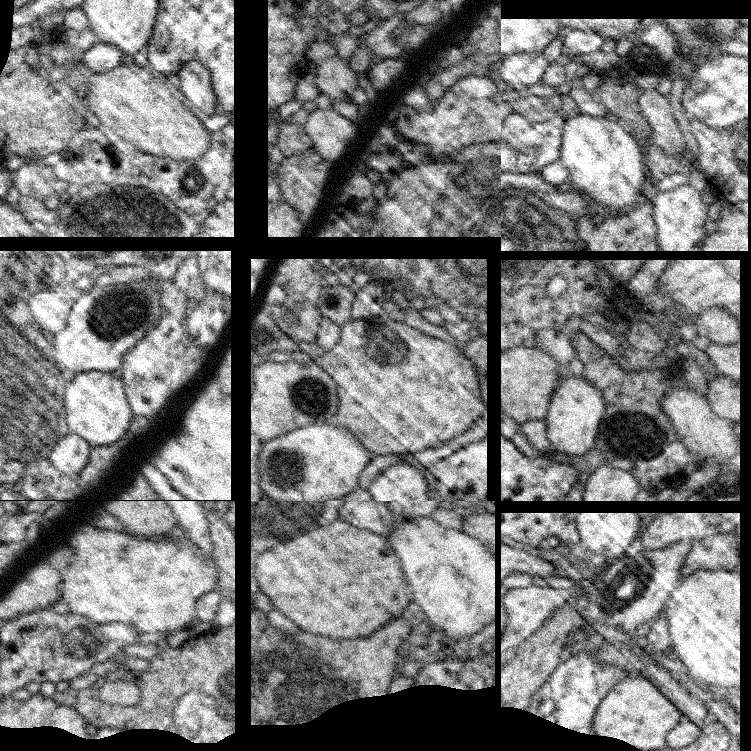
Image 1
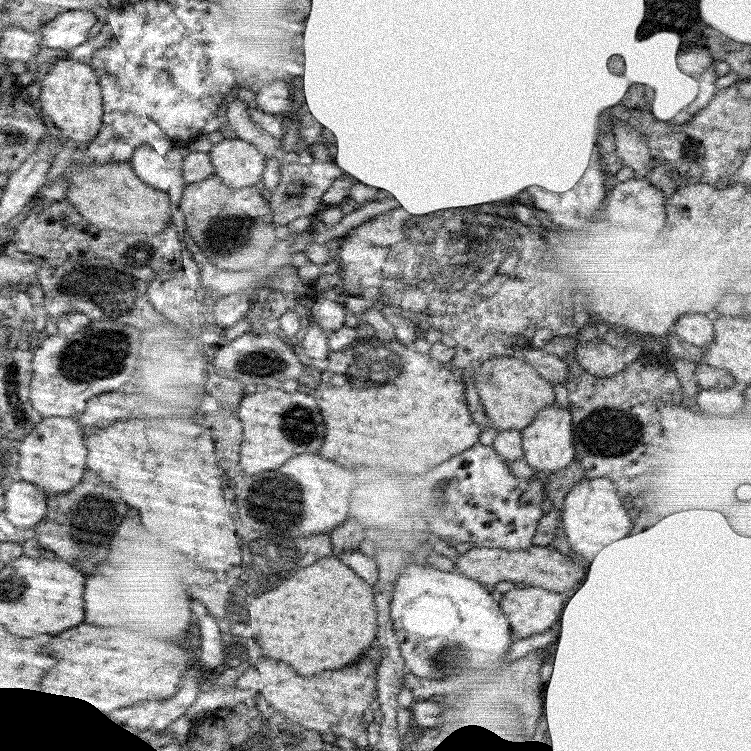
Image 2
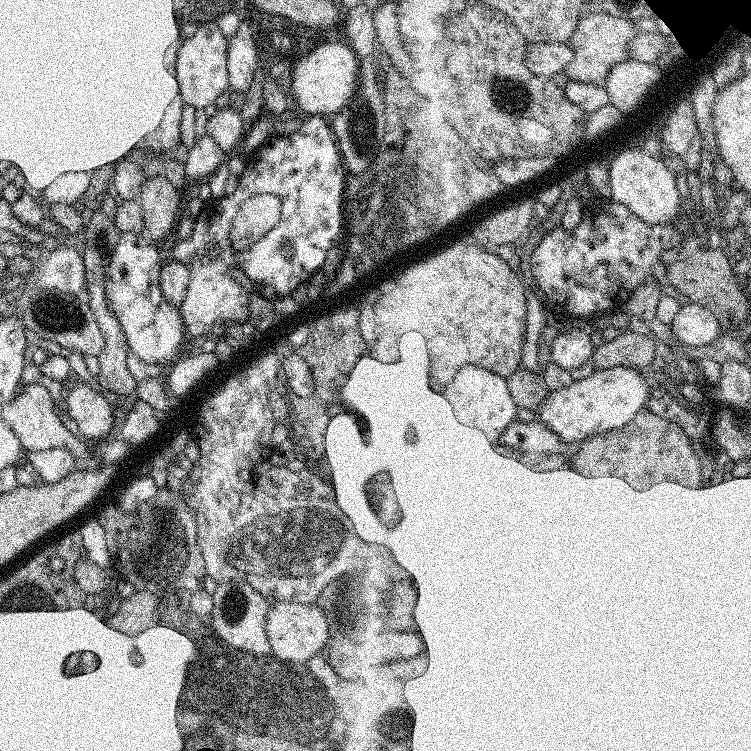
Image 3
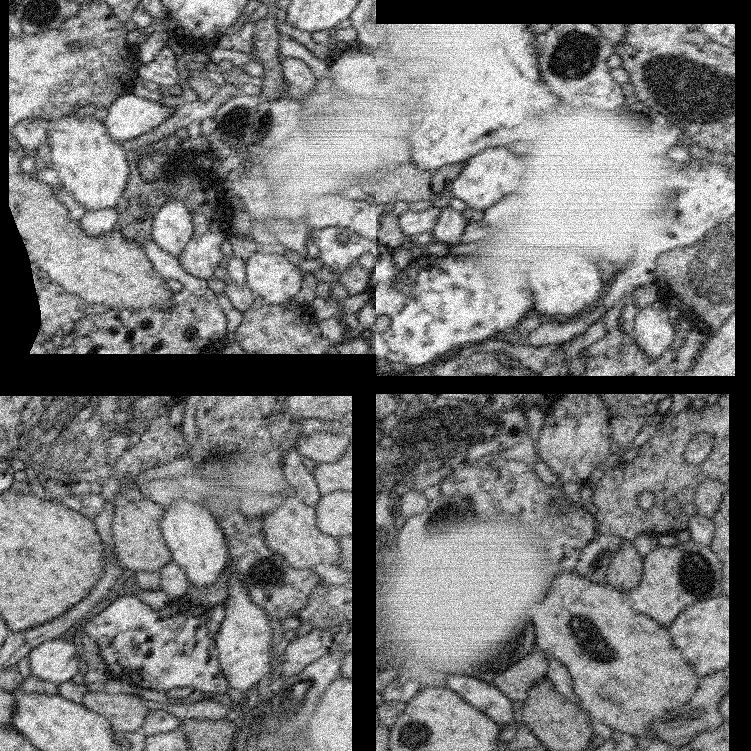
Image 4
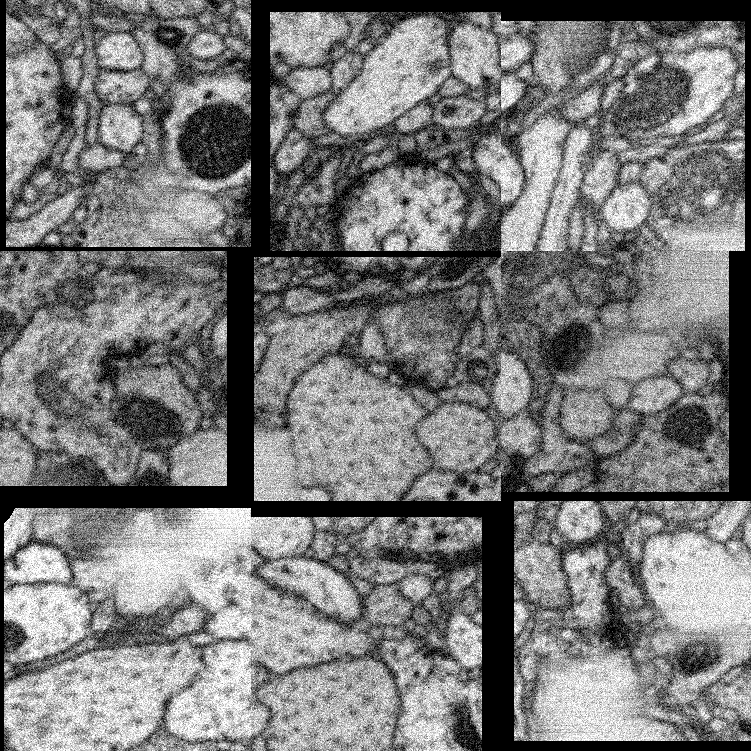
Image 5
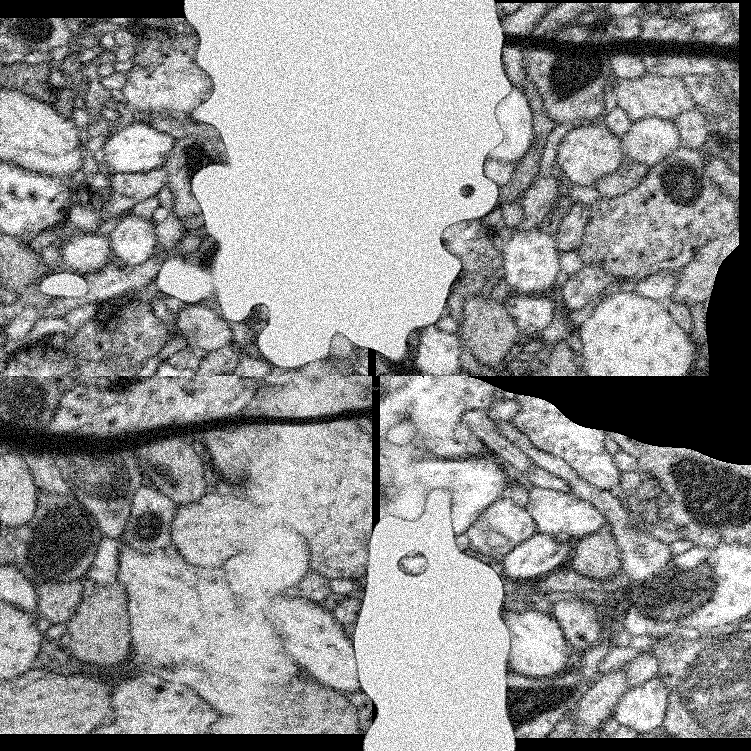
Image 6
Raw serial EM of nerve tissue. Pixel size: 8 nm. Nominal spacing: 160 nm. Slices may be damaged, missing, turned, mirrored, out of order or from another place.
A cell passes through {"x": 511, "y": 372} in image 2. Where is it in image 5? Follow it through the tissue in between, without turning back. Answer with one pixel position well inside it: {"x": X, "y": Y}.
{"x": 463, "y": 438}

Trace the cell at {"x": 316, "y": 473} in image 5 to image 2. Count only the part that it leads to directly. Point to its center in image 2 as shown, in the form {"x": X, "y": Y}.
{"x": 385, "y": 407}

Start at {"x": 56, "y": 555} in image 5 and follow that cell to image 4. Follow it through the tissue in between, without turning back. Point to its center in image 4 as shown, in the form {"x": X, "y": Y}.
{"x": 487, "y": 697}

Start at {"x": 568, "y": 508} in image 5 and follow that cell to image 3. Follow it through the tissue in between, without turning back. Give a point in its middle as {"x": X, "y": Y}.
{"x": 646, "y": 186}

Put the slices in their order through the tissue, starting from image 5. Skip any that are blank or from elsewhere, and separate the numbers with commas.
5, 6, 3, 4, 1, 2

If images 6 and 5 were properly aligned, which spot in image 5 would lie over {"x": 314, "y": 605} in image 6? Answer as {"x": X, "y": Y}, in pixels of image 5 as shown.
{"x": 336, "y": 572}

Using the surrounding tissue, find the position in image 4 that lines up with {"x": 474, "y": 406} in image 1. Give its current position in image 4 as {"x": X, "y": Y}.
{"x": 112, "y": 569}

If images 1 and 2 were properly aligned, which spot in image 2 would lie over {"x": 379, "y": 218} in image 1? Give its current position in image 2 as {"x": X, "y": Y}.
{"x": 325, "y": 266}

